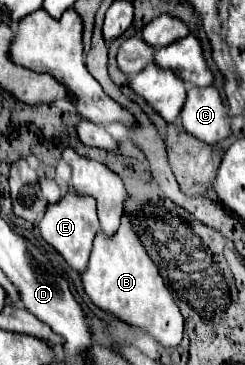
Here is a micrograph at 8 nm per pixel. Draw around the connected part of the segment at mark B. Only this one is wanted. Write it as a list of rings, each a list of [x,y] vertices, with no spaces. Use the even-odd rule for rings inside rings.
[[[130,213],[122,215],[122,223],[114,235],[106,235],[98,231],[86,273],[82,275],[82,283],[88,297],[100,309],[118,315],[130,325],[146,329],[164,347],[176,347],[182,341],[184,317],[170,289],[166,287],[158,267],[146,253],[138,233],[134,231]]]

